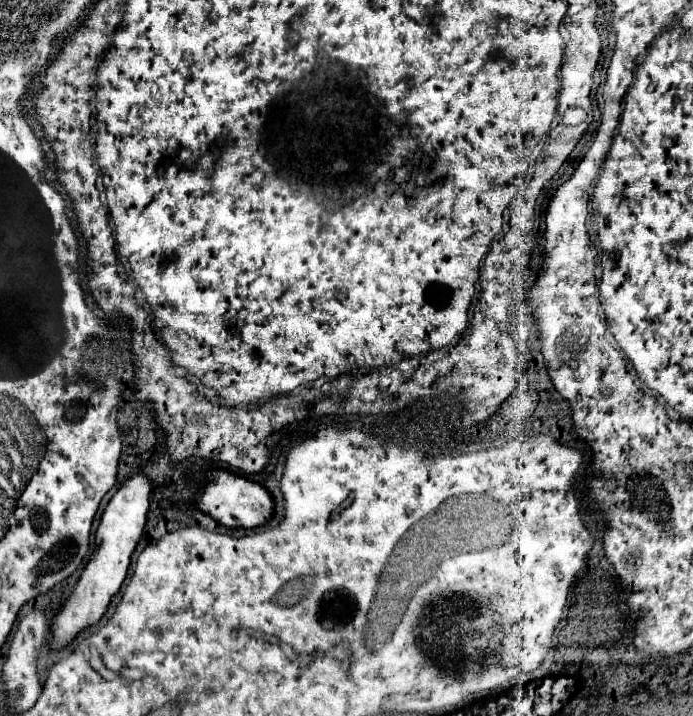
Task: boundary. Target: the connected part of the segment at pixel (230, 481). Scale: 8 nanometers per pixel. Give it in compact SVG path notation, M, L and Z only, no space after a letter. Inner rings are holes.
M211 472L211 478L205 490L197 496L197 506L227 528L263 526L273 516L273 510L275 510L275 502L267 492L267 488L229 472Z

